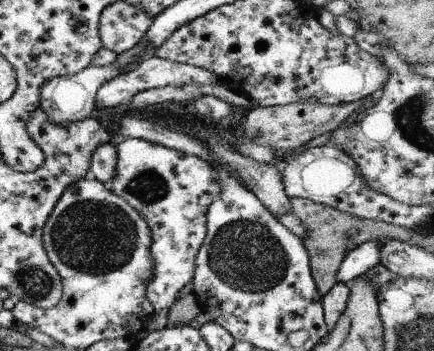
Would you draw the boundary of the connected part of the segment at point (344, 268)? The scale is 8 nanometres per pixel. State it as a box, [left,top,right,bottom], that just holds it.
[337,240,381,284]

